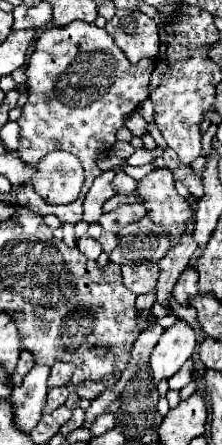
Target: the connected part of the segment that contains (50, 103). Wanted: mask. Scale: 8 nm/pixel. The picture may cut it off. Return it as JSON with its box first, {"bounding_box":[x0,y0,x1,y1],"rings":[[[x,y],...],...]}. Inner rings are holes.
{"bounding_box":[17,22,153,224],"rings":[[[71,22],[69,26],[63,28],[49,28],[43,30],[35,42],[35,48],[29,56],[27,62],[27,84],[29,84],[29,100],[23,106],[23,114],[17,120],[17,124],[21,126],[21,142],[17,148],[19,158],[23,158],[25,162],[37,162],[41,160],[47,152],[51,150],[65,150],[75,154],[85,170],[85,184],[81,188],[79,198],[69,204],[69,206],[51,206],[47,204],[43,198],[39,198],[35,194],[35,190],[31,186],[19,186],[17,188],[17,202],[23,206],[29,206],[33,212],[37,214],[55,214],[61,222],[69,222],[75,224],[81,220],[83,216],[83,200],[85,194],[91,186],[91,182],[101,174],[99,166],[97,166],[97,158],[107,152],[113,144],[115,144],[115,132],[123,126],[125,116],[129,116],[147,96],[149,96],[149,78],[151,78],[151,70],[153,70],[153,58],[141,58],[137,64],[129,64],[129,60],[125,58],[125,54],[115,46],[113,38],[109,38],[109,34],[101,28],[97,28],[95,24],[87,24],[87,22]]]}

